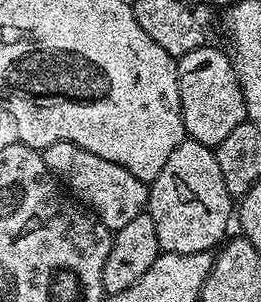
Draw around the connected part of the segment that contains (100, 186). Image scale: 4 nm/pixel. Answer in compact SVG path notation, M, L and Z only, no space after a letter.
M52 142L52 146L41 149L44 166L60 181L61 187L79 205L85 206L111 233L116 233L132 218L143 215L150 203L150 190L147 181L136 178L124 166L116 166L116 162L108 162L108 158L100 158L100 154L92 154L92 150L84 150L72 142Z

